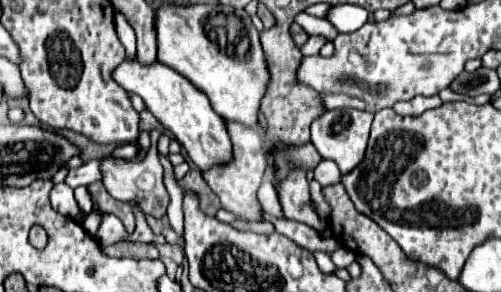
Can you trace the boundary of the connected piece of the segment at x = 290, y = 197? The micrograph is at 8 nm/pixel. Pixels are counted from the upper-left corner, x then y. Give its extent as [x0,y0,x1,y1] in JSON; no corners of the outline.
[278,169,328,235]

